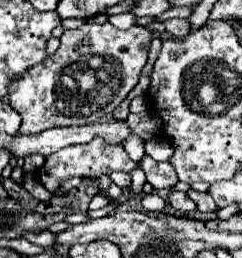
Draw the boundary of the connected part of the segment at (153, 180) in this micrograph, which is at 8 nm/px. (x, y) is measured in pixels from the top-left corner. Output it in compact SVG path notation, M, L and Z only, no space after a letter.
M148 155L140 161L140 169L146 173L146 181L154 187L154 191L168 189L178 181L176 171L170 163L158 163Z

